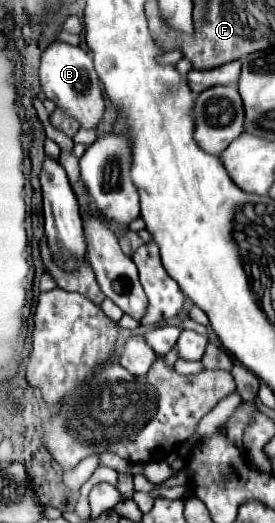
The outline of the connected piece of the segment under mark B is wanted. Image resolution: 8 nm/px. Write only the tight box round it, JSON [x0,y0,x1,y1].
[40,43,104,129]

